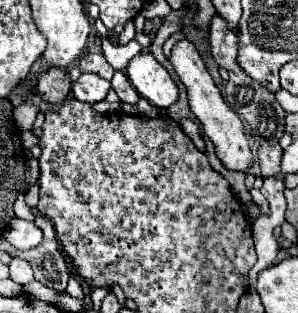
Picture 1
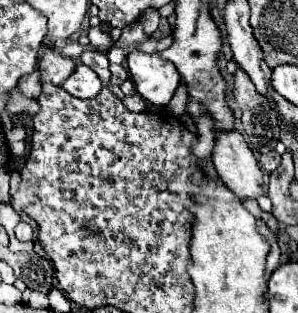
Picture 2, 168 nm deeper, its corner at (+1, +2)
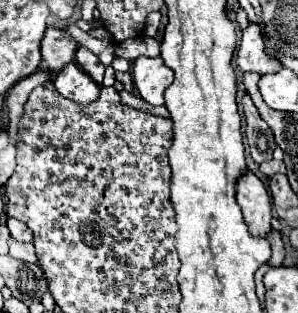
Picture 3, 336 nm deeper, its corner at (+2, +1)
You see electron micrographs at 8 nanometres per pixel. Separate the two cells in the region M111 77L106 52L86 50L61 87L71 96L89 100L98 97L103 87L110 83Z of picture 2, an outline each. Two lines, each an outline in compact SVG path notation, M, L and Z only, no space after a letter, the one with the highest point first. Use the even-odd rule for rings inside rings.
M86 50L86 52L82 52L79 62L89 68L93 68L104 86L107 86L107 84L110 83L112 74L110 73L106 52Z
M78 62L74 72L61 84L61 87L71 96L89 100L98 97L104 85L93 68Z

